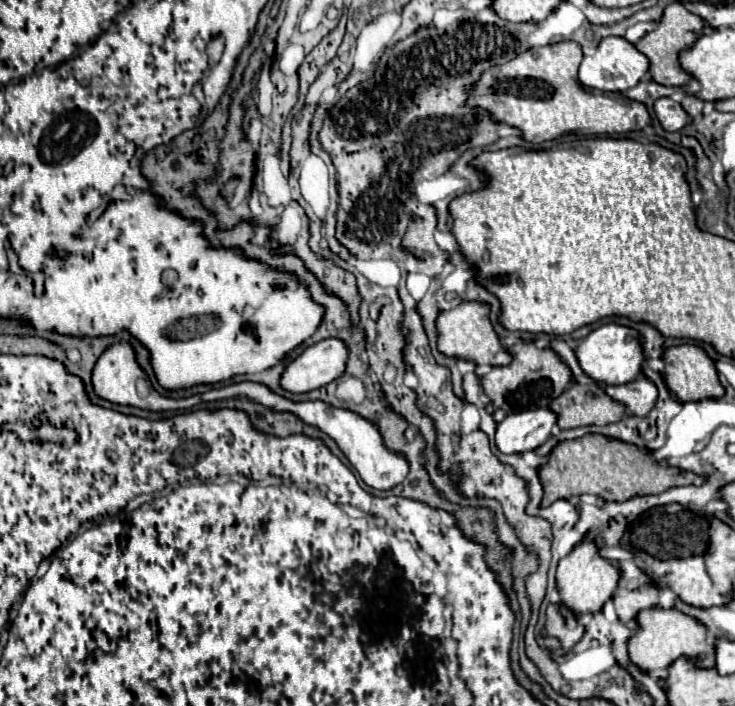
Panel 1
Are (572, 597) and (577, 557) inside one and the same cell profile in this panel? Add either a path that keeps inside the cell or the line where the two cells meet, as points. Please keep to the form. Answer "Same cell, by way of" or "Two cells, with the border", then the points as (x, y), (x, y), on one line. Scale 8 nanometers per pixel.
Same cell, by way of (577, 578)

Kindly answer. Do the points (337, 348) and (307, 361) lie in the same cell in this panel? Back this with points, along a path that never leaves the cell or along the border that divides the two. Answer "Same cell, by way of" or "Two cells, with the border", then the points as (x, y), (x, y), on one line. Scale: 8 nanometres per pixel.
Same cell, by way of (323, 357)

